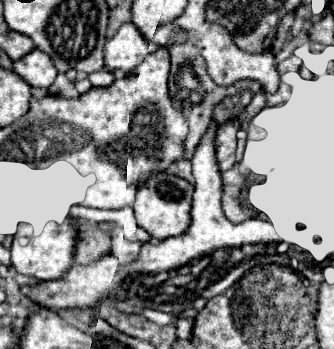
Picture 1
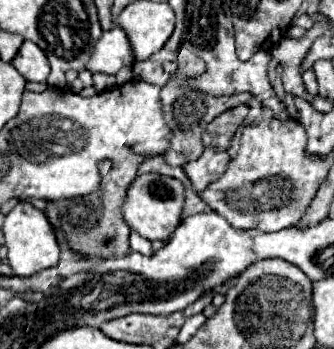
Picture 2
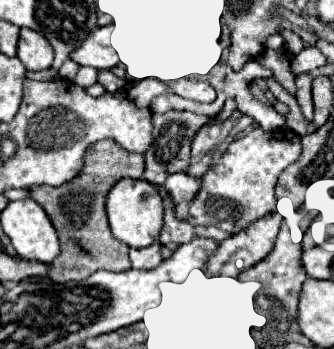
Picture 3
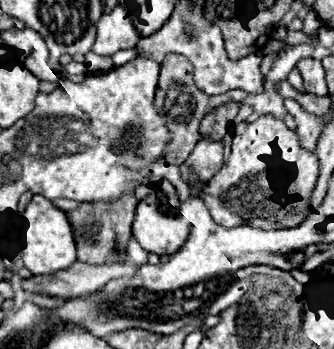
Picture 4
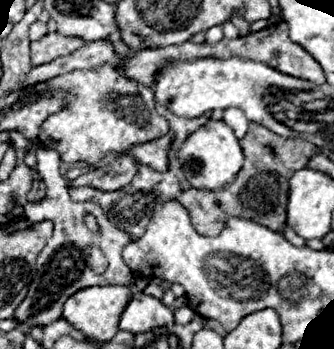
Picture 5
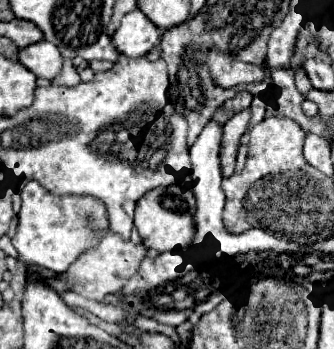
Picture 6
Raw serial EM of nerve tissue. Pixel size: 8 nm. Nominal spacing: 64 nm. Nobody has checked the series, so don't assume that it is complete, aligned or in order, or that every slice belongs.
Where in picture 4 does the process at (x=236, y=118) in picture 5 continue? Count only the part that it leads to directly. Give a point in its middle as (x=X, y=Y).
(x=136, y=254)

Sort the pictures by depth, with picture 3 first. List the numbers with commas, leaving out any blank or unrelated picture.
3, 5, 2, 4, 1, 6

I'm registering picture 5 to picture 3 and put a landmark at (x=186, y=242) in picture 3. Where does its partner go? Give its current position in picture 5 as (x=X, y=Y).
(x=189, y=108)

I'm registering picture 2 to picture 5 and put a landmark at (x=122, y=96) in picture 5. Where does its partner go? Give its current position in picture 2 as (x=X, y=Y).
(x=253, y=205)

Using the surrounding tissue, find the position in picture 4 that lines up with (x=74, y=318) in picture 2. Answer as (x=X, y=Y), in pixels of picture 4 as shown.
(x=76, y=334)

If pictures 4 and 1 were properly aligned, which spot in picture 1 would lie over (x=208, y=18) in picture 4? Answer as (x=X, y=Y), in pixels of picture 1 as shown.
(x=217, y=14)

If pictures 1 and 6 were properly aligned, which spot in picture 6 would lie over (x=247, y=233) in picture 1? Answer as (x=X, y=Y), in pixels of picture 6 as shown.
(x=245, y=244)

